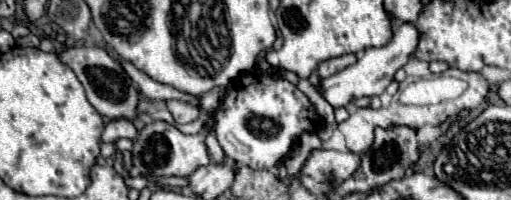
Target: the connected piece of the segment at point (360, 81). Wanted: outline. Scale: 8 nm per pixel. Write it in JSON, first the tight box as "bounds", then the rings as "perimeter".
{"bounds":[320,24,418,108],"perimeter":[[[402,24],[396,34],[392,36],[392,40],[386,44],[386,46],[380,46],[380,48],[368,48],[364,52],[364,56],[350,68],[344,68],[342,72],[330,76],[330,78],[324,78],[320,80],[322,84],[322,96],[334,106],[334,108],[342,108],[342,106],[348,106],[350,100],[354,98],[360,98],[360,96],[380,96],[386,86],[394,80],[394,74],[396,70],[400,70],[408,60],[410,56],[414,54],[418,46],[418,30],[414,24]]]}

